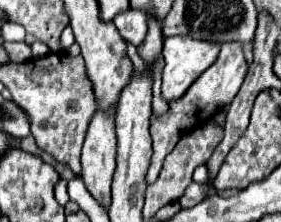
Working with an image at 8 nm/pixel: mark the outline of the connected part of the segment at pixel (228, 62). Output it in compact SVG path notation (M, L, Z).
M223 43L217 61L201 77L197 77L197 81L185 91L185 95L175 101L169 101L169 109L165 115L161 115L161 117L151 115L149 131L151 131L151 139L153 139L153 155L151 155L151 165L145 175L147 183L153 183L157 179L163 159L167 157L167 153L173 151L173 147L185 133L193 131L195 127L203 127L209 121L209 117L213 117L215 113L219 113L225 105L229 105L233 101L233 97L237 95L237 91L247 75L247 69L249 69L249 65L243 57L243 45L241 43Z

